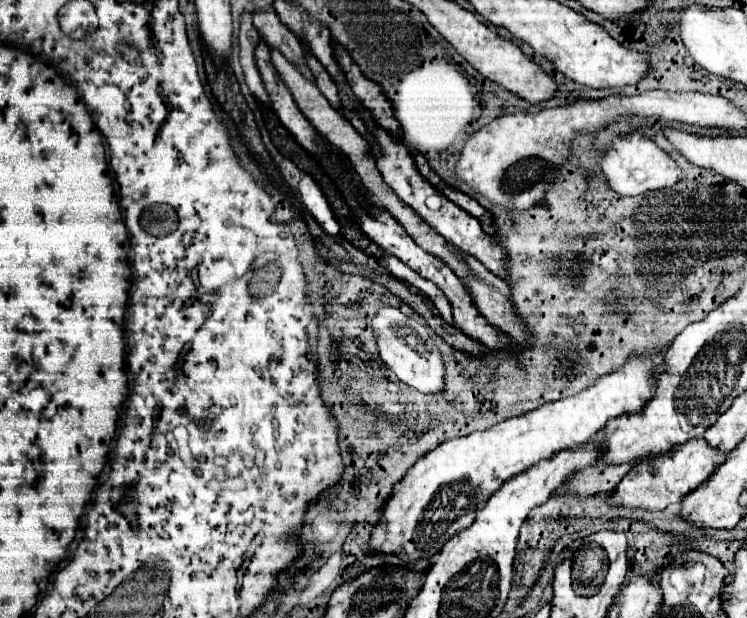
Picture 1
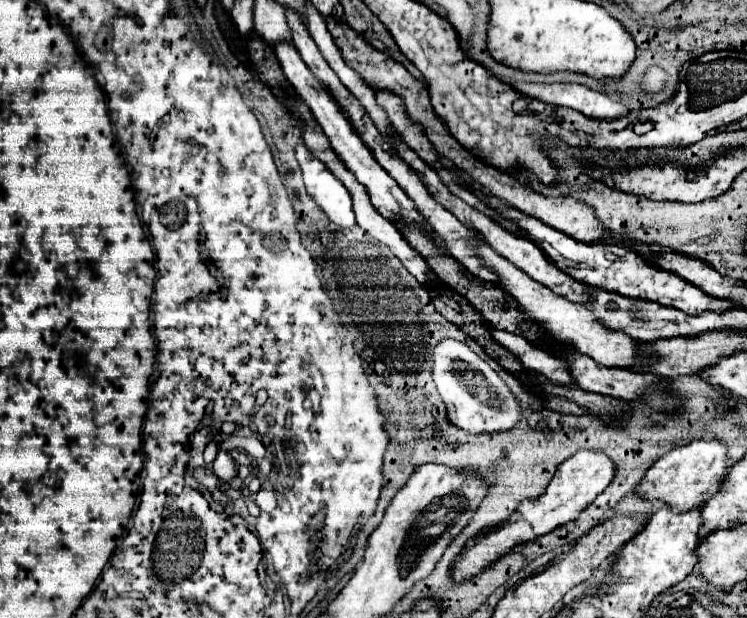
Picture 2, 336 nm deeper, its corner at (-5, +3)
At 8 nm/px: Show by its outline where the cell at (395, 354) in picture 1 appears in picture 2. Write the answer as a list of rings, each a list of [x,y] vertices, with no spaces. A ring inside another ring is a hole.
[[[445,339],[433,349],[433,381],[447,405],[447,417],[453,425],[469,431],[471,435],[481,433],[503,433],[519,425],[523,419],[523,407],[511,393],[497,371],[473,353],[465,343]]]

